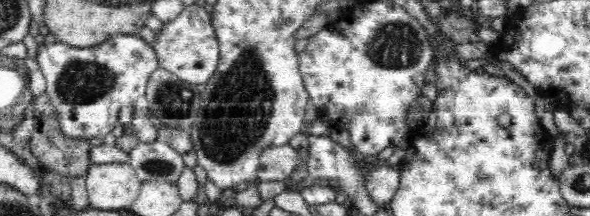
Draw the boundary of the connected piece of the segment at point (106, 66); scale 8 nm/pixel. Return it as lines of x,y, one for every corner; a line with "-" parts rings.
137,35
114,36
108,42
92,48
76,48
57,41
48,46
30,46
30,52
46,79
45,93
51,99
62,134
74,139
104,138
110,134
118,122
121,107
134,105
140,96
145,96
150,76
160,68
154,48

